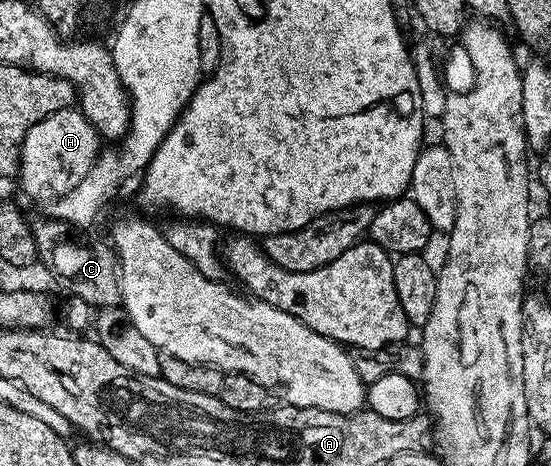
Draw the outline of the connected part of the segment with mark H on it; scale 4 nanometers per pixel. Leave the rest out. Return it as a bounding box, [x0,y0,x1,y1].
[19,108,103,197]

